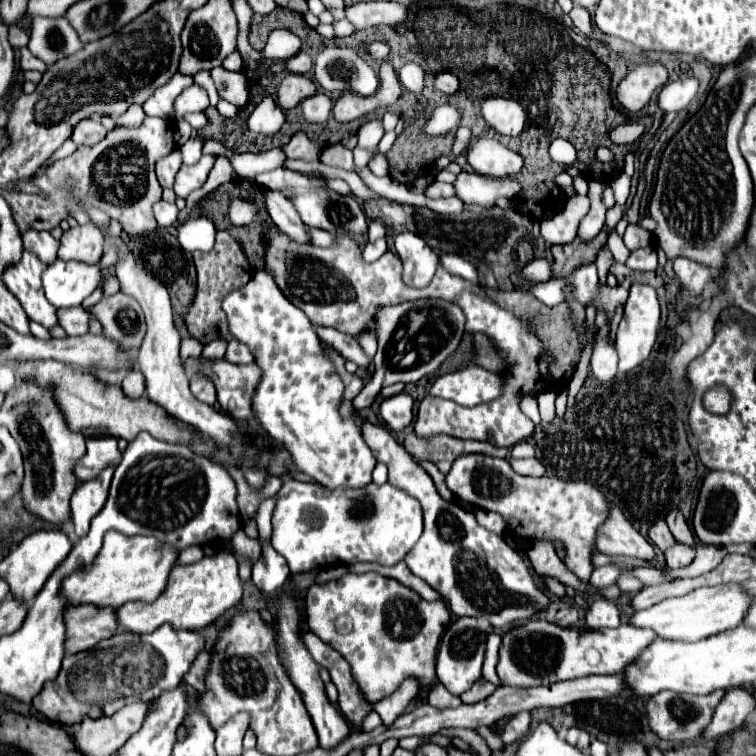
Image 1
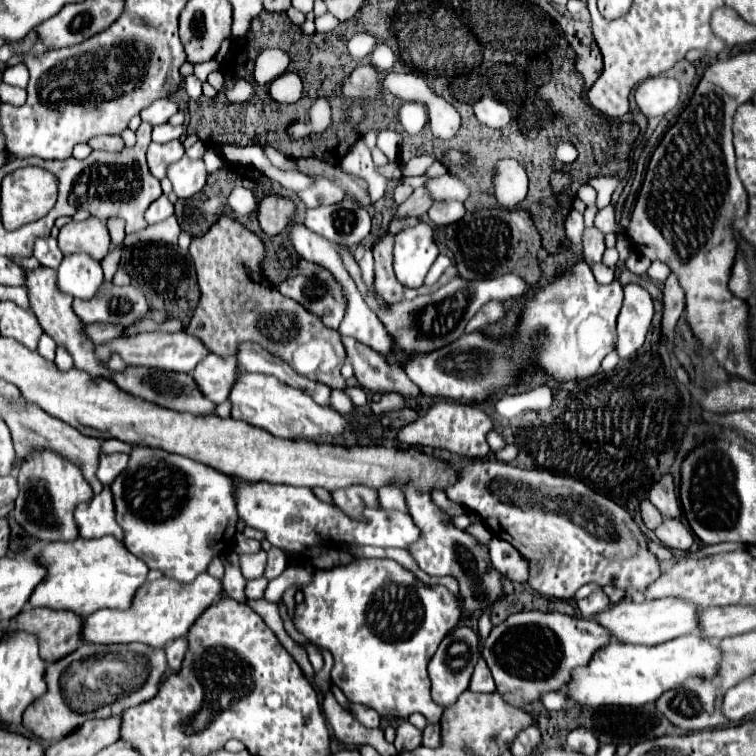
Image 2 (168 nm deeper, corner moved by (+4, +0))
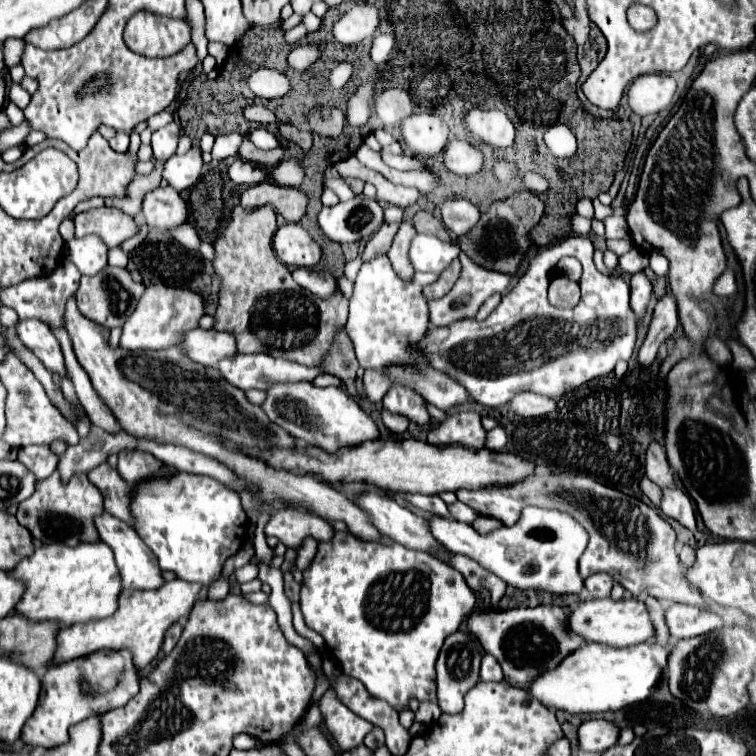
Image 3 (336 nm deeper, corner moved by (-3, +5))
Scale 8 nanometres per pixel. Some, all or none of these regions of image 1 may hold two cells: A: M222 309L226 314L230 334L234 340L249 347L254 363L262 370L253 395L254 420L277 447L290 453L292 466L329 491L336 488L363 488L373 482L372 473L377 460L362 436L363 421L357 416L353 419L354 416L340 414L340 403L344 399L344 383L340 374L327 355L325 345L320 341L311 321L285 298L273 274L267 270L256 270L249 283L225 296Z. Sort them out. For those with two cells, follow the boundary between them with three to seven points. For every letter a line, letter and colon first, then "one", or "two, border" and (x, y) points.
A: one

